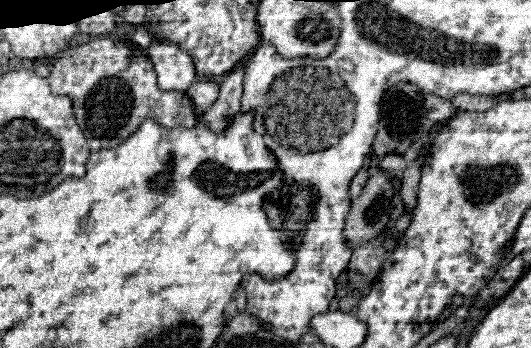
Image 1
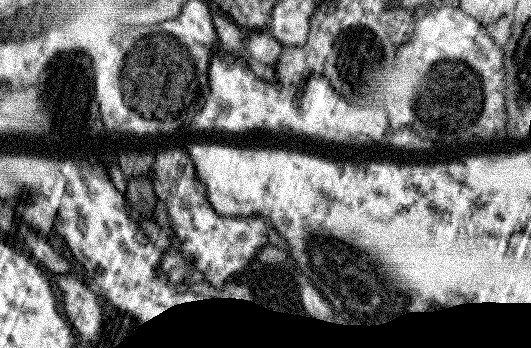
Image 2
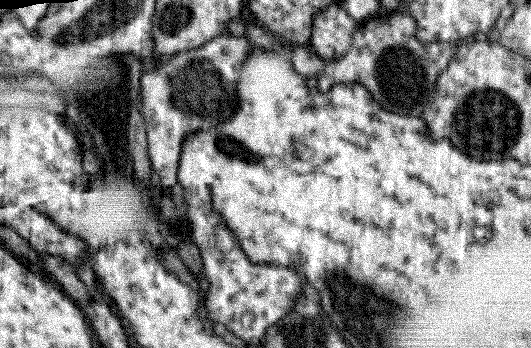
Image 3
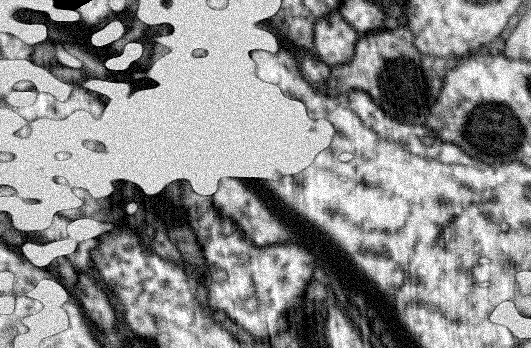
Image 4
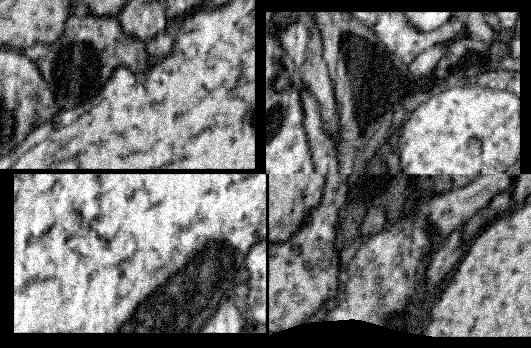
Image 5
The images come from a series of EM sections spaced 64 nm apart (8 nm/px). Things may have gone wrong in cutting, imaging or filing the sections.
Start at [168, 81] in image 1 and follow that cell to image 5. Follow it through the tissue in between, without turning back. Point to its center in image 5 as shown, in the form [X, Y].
[143, 17]

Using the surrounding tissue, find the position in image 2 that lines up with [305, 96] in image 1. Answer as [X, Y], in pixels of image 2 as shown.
[161, 59]

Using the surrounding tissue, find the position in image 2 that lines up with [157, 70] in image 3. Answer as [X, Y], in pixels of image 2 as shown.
[117, 56]

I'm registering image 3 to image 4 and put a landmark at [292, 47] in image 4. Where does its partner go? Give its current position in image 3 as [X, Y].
[286, 39]

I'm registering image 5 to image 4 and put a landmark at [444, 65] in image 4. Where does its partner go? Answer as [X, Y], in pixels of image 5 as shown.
[35, 52]

